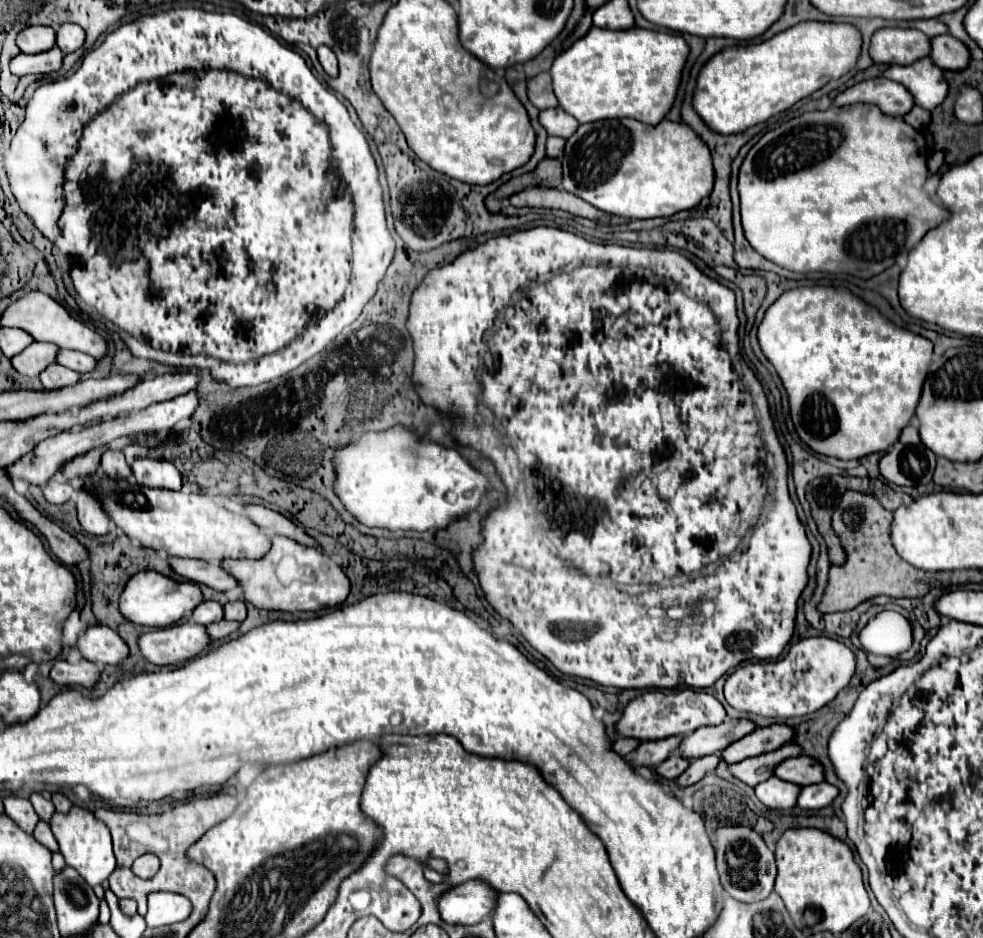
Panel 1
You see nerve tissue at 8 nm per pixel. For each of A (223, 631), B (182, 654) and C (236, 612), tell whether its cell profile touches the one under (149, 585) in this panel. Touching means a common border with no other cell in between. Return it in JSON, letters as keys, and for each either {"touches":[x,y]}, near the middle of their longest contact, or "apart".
{"A":{"touches":[214,622]},"B":{"touches":[163,627]},"C":{"touches":[223,610]}}

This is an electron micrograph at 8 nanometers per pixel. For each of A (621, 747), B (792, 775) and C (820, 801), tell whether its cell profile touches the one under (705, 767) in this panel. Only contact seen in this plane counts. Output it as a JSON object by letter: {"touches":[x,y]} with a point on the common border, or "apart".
{"A":"apart","B":"apart","C":"apart"}

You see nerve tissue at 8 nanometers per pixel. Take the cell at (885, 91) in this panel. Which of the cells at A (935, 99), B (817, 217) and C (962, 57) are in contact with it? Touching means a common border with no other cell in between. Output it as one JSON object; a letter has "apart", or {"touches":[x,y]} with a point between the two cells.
{"A":{"touches":[902,85]},"B":{"touches":[870,103]},"C":"apart"}

